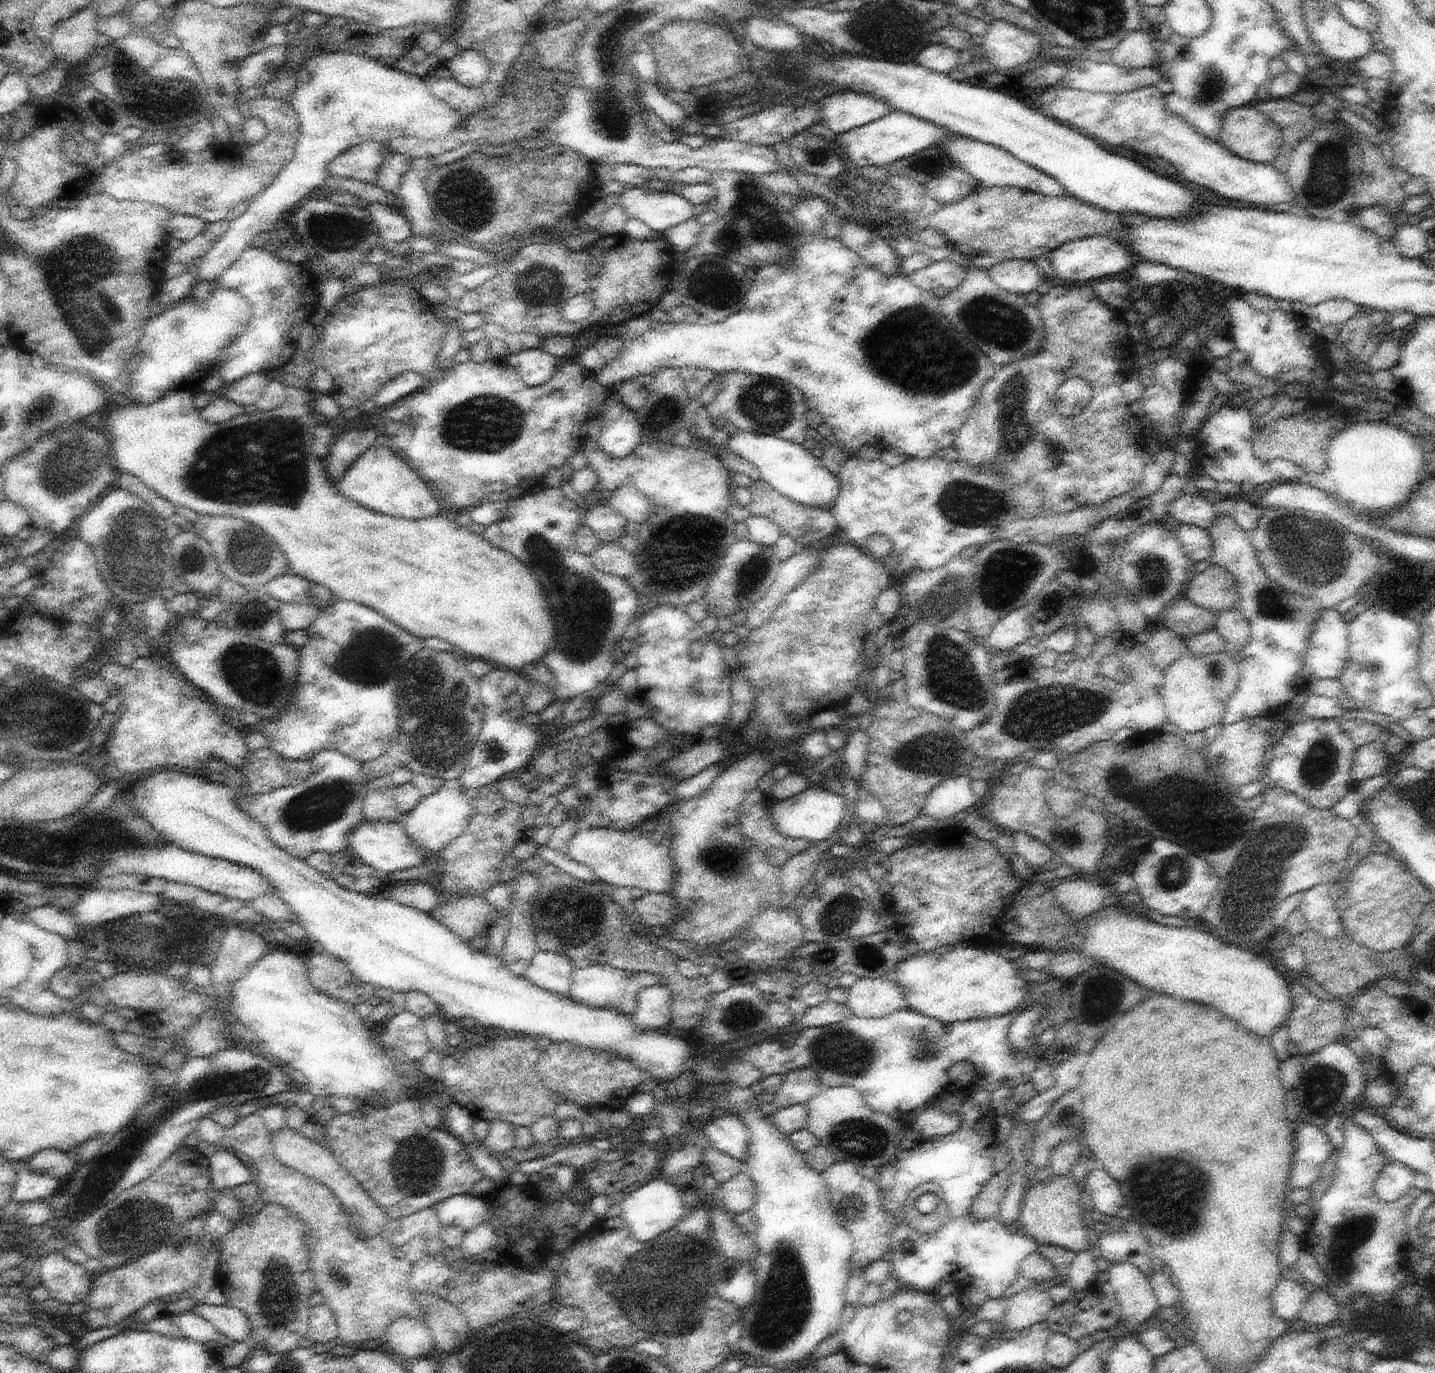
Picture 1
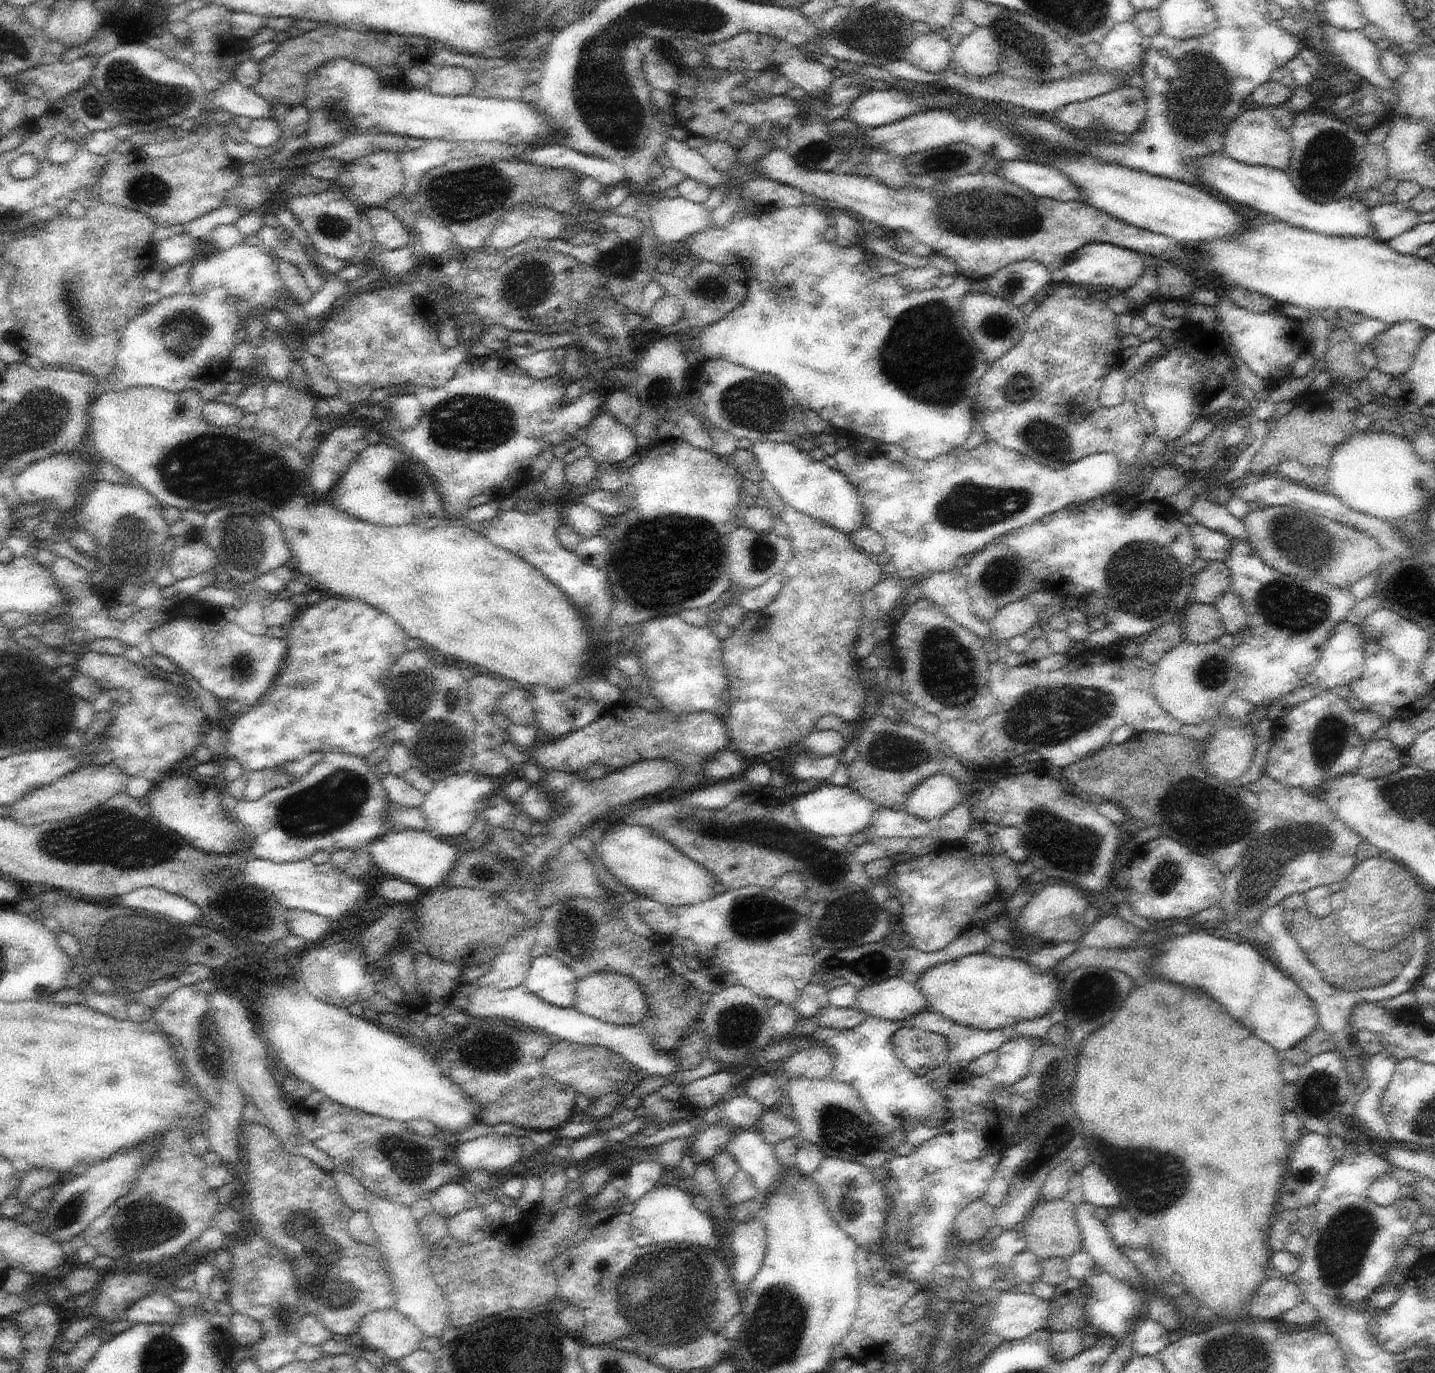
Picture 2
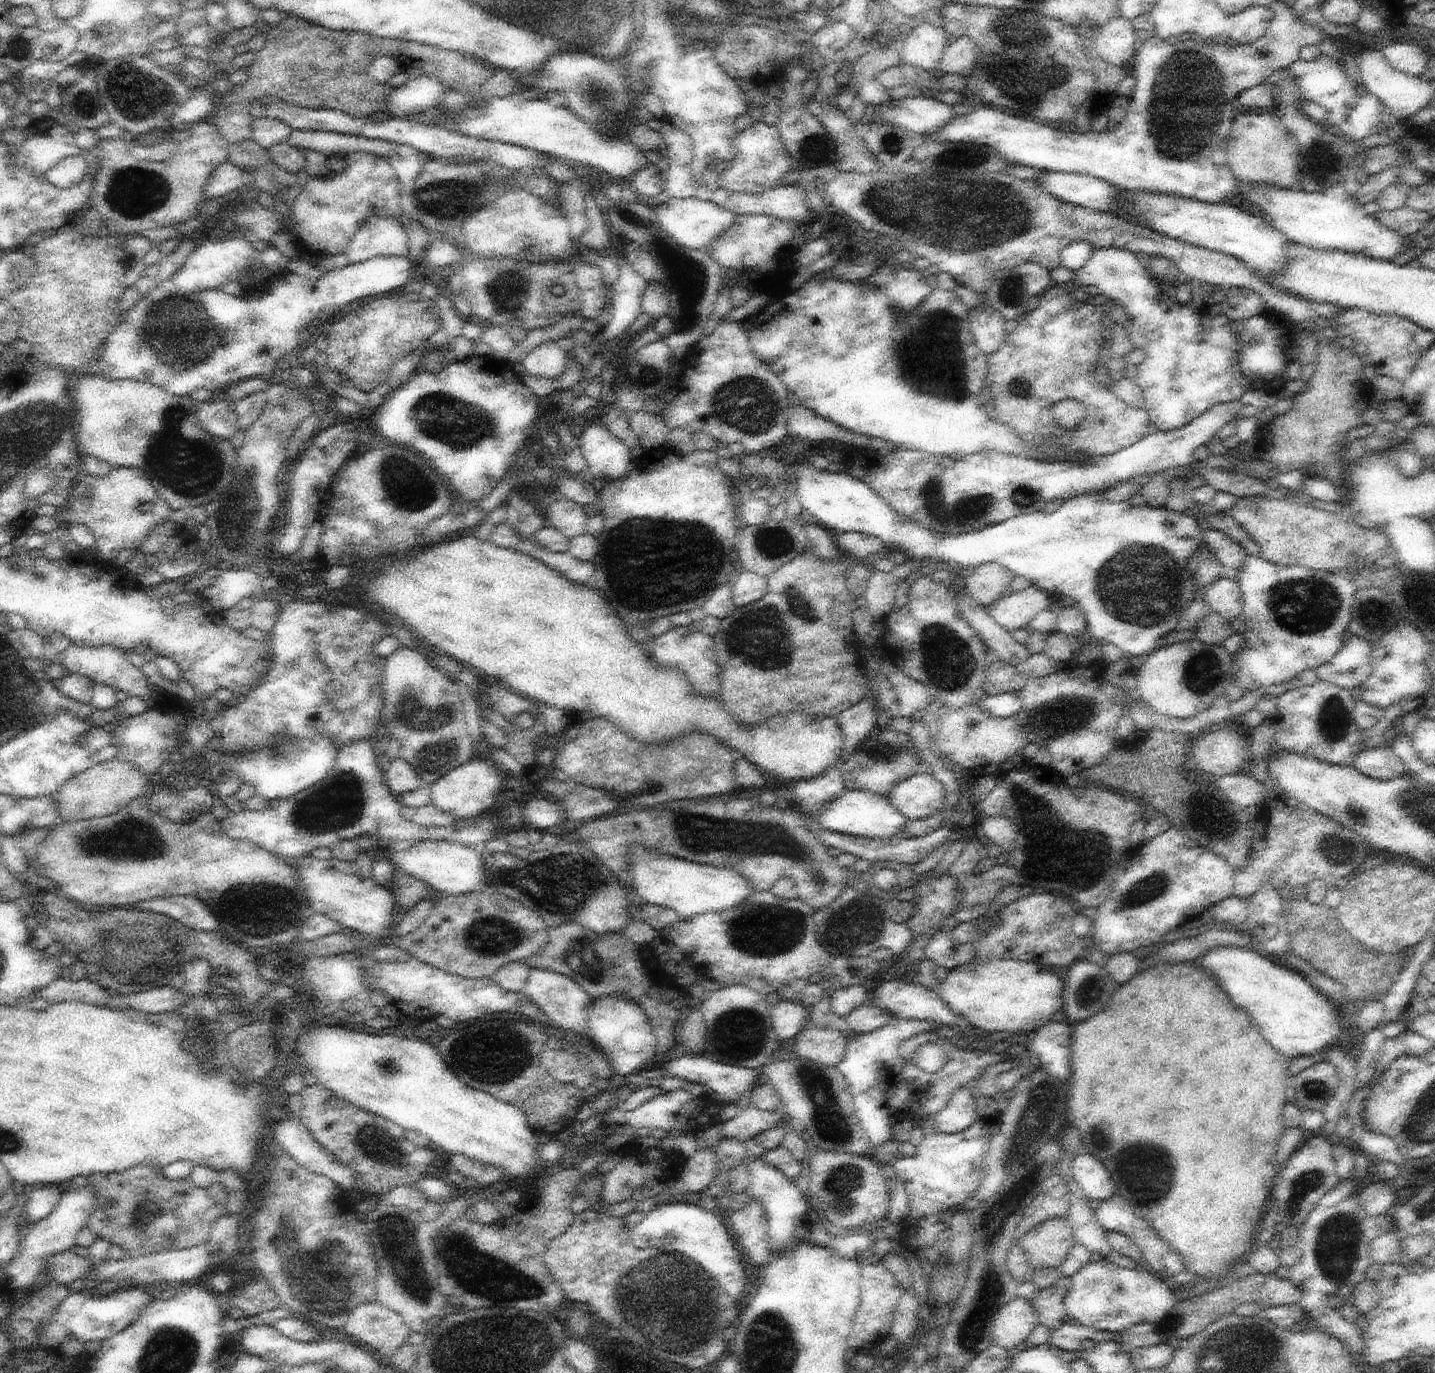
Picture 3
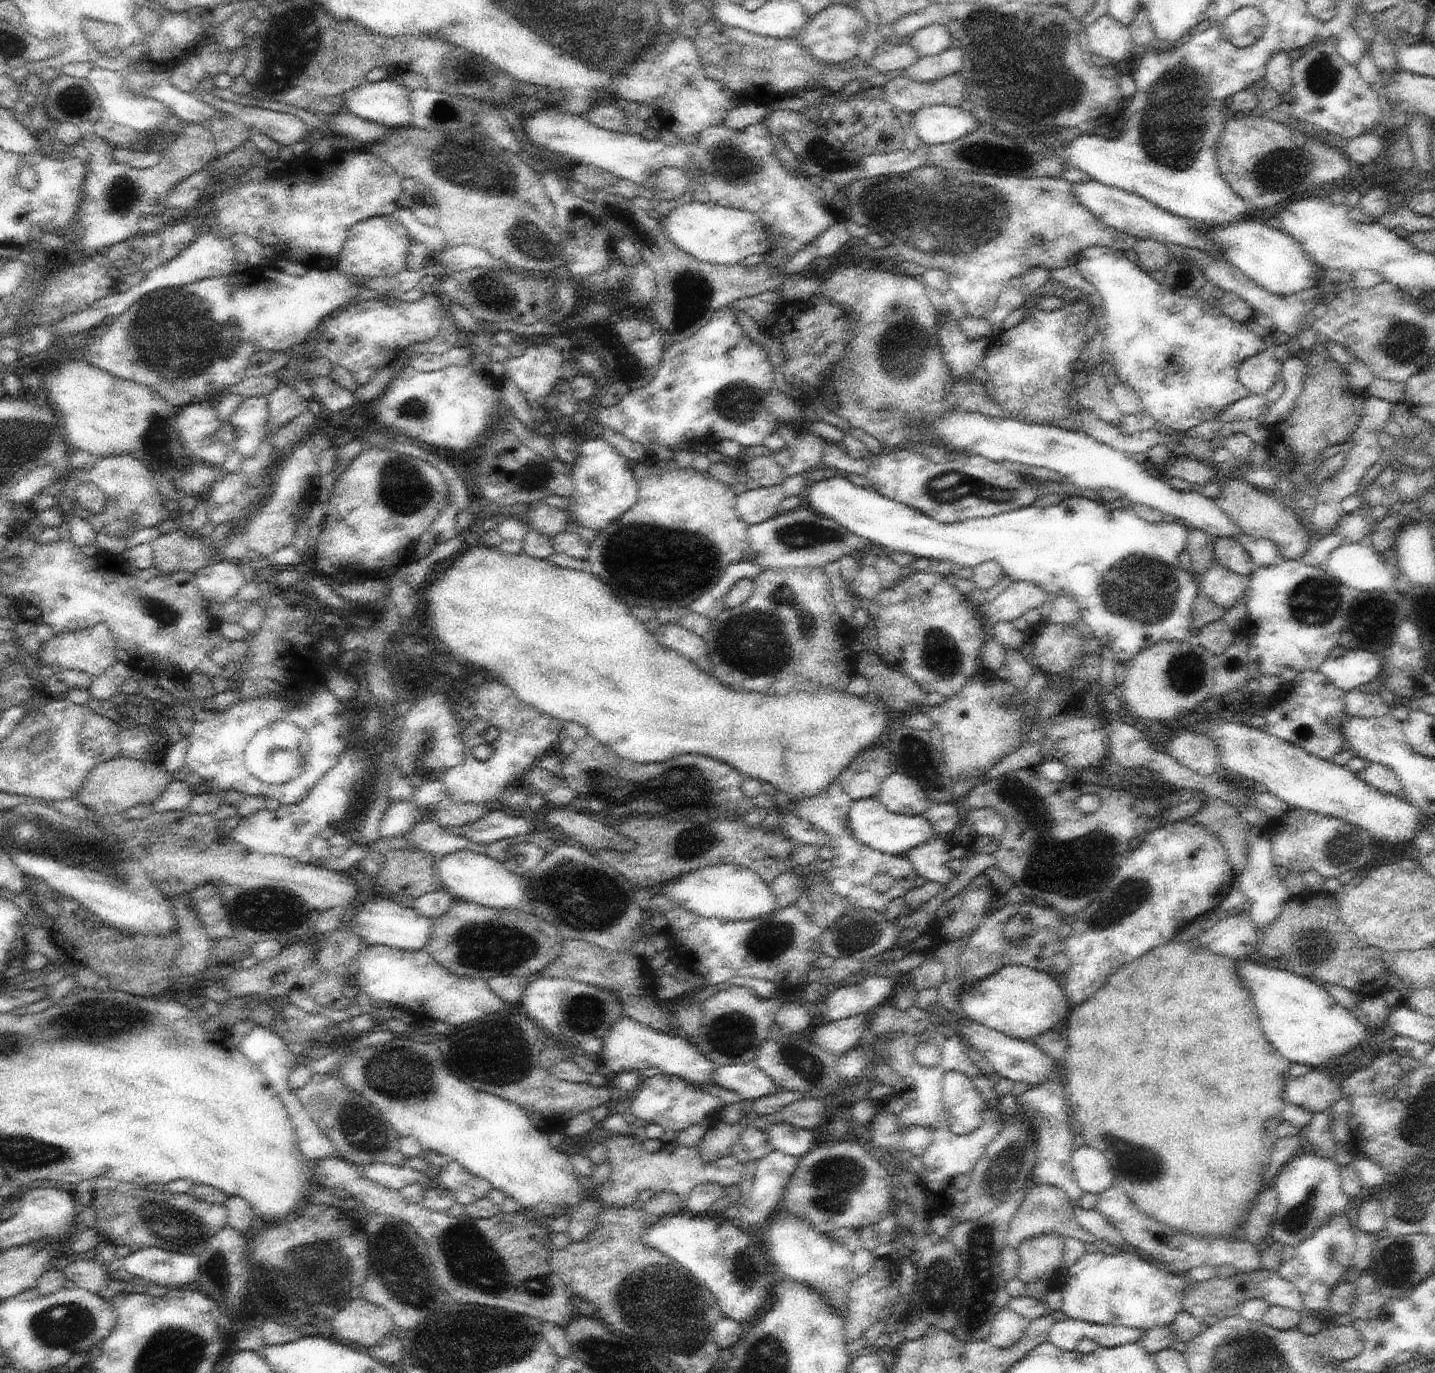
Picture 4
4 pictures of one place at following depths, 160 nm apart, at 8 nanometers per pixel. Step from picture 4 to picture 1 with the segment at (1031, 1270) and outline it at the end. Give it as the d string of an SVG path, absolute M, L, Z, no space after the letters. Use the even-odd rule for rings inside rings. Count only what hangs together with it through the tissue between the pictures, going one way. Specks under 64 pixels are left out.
M1072 1173L1066 1176L1052 1175L1046 1182L1038 1182L1035 1177L1027 1182L1022 1213L1021 1231L1025 1231L1037 1243L1050 1246L1062 1246L1078 1254L1092 1249L1089 1245L1089 1229L1084 1224L1084 1206L1082 1206L1082 1187Z

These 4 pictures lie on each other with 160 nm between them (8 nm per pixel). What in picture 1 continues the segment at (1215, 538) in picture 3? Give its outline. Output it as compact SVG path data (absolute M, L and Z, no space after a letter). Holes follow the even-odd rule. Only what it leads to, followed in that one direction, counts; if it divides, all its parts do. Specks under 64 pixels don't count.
M1183 523L1175 532L1184 548L1184 552L1190 558L1190 562L1196 565L1200 561L1210 561L1214 550L1214 542L1212 542L1206 528Z

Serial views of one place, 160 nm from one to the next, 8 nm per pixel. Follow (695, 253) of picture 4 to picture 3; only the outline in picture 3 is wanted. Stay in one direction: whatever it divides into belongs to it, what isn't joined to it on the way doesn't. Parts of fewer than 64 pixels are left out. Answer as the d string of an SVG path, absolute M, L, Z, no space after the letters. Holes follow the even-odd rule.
M697 196L683 199L670 197L666 203L655 209L660 226L672 238L675 238L680 246L690 247L691 249L705 250L706 245L711 245L735 224L735 214L730 209L718 206L712 200L699 199Z

